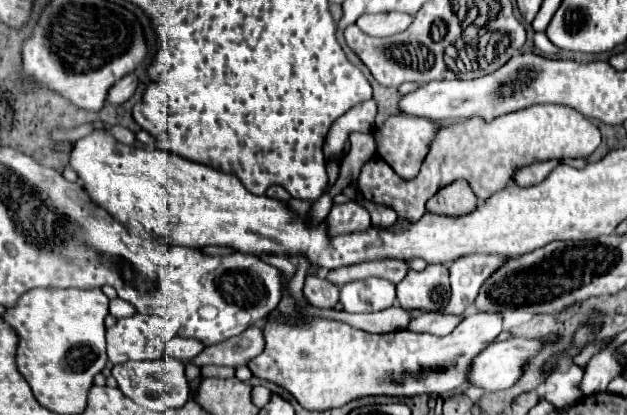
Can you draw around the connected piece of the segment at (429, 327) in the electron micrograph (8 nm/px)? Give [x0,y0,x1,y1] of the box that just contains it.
[408,313,462,335]

